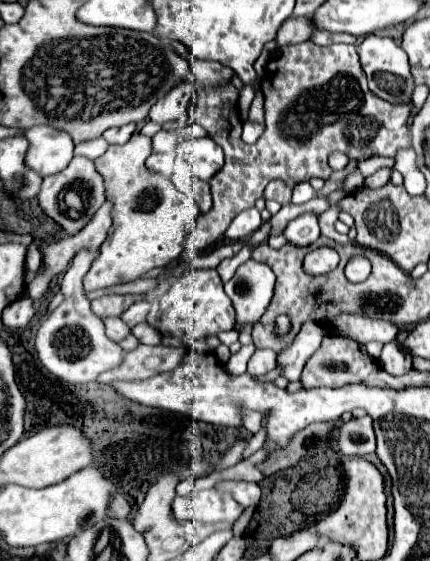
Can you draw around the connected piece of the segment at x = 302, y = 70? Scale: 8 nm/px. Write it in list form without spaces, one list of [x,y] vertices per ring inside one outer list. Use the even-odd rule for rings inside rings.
[[[305,41],[283,47],[281,51],[283,55],[272,58],[265,67],[260,84],[264,96],[265,133],[253,145],[241,139],[235,85],[223,83],[213,89],[197,87],[197,103],[191,119],[223,147],[225,165],[209,181],[213,207],[209,213],[199,215],[197,227],[187,239],[191,251],[215,243],[227,231],[235,215],[253,207],[255,201],[263,197],[271,179],[281,179],[287,187],[295,187],[311,177],[329,179],[333,169],[327,157],[333,151],[341,151],[349,159],[359,161],[373,155],[395,157],[397,149],[411,147],[411,133],[407,129],[411,105],[389,105],[369,91],[353,45],[319,47]]]

